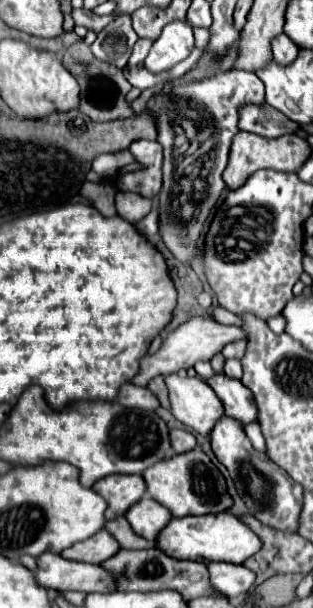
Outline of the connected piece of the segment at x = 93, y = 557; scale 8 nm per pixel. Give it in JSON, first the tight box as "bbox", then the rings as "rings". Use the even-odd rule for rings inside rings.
{"bbox":[63,530,119,564],"rings":[[[99,530],[99,534],[93,534],[91,538],[83,542],[75,542],[75,546],[69,546],[63,550],[63,558],[67,560],[79,560],[89,564],[101,564],[107,558],[115,556],[119,552],[119,544],[113,536],[109,536],[107,530]]]}

